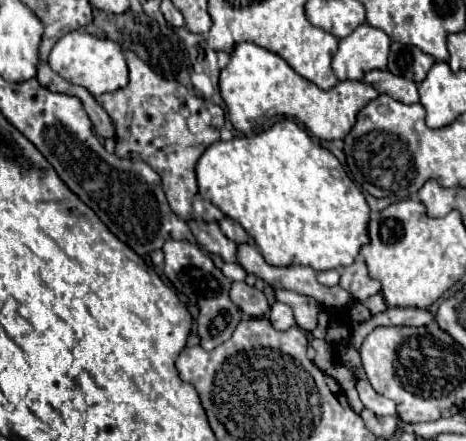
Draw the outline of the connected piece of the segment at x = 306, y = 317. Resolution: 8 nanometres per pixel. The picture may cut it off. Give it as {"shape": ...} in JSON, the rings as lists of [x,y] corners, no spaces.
{"shape":[[[275,289],[275,299],[289,305],[293,309],[293,315],[295,315],[295,323],[305,329],[305,331],[313,331],[317,327],[317,315],[321,311],[321,307],[305,297],[305,295],[299,295],[295,291],[287,291],[287,289]]]}

